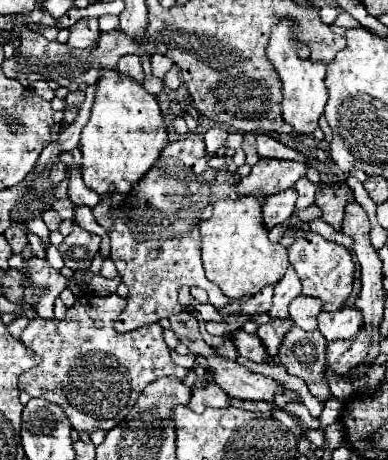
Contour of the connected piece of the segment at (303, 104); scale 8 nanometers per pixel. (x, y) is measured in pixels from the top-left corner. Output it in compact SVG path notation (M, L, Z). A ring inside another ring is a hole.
M289 17L279 19L279 23L271 29L271 39L267 45L267 59L269 63L275 67L281 85L283 85L283 117L285 121L297 131L297 133L313 133L315 129L319 129L319 117L323 113L323 107L327 103L327 89L325 89L325 65L321 61L311 61L301 59L297 55L301 41L295 39L293 31L295 31L297 23Z

